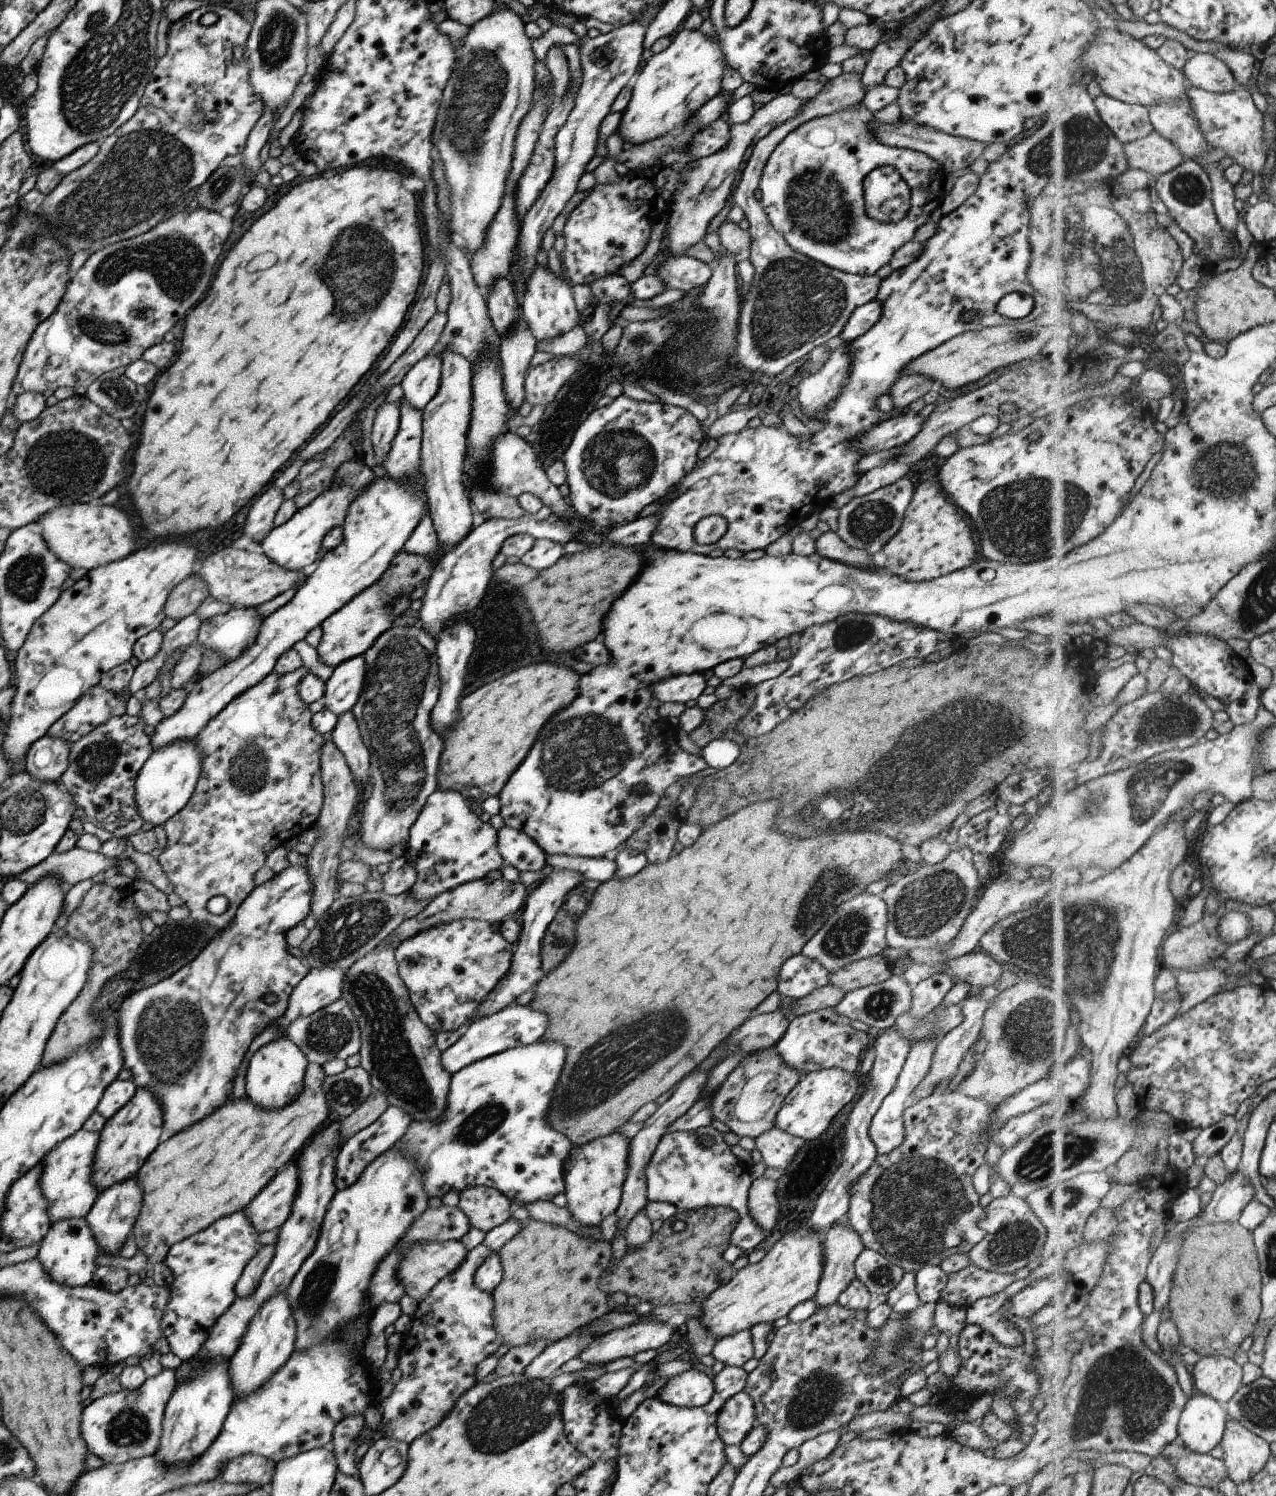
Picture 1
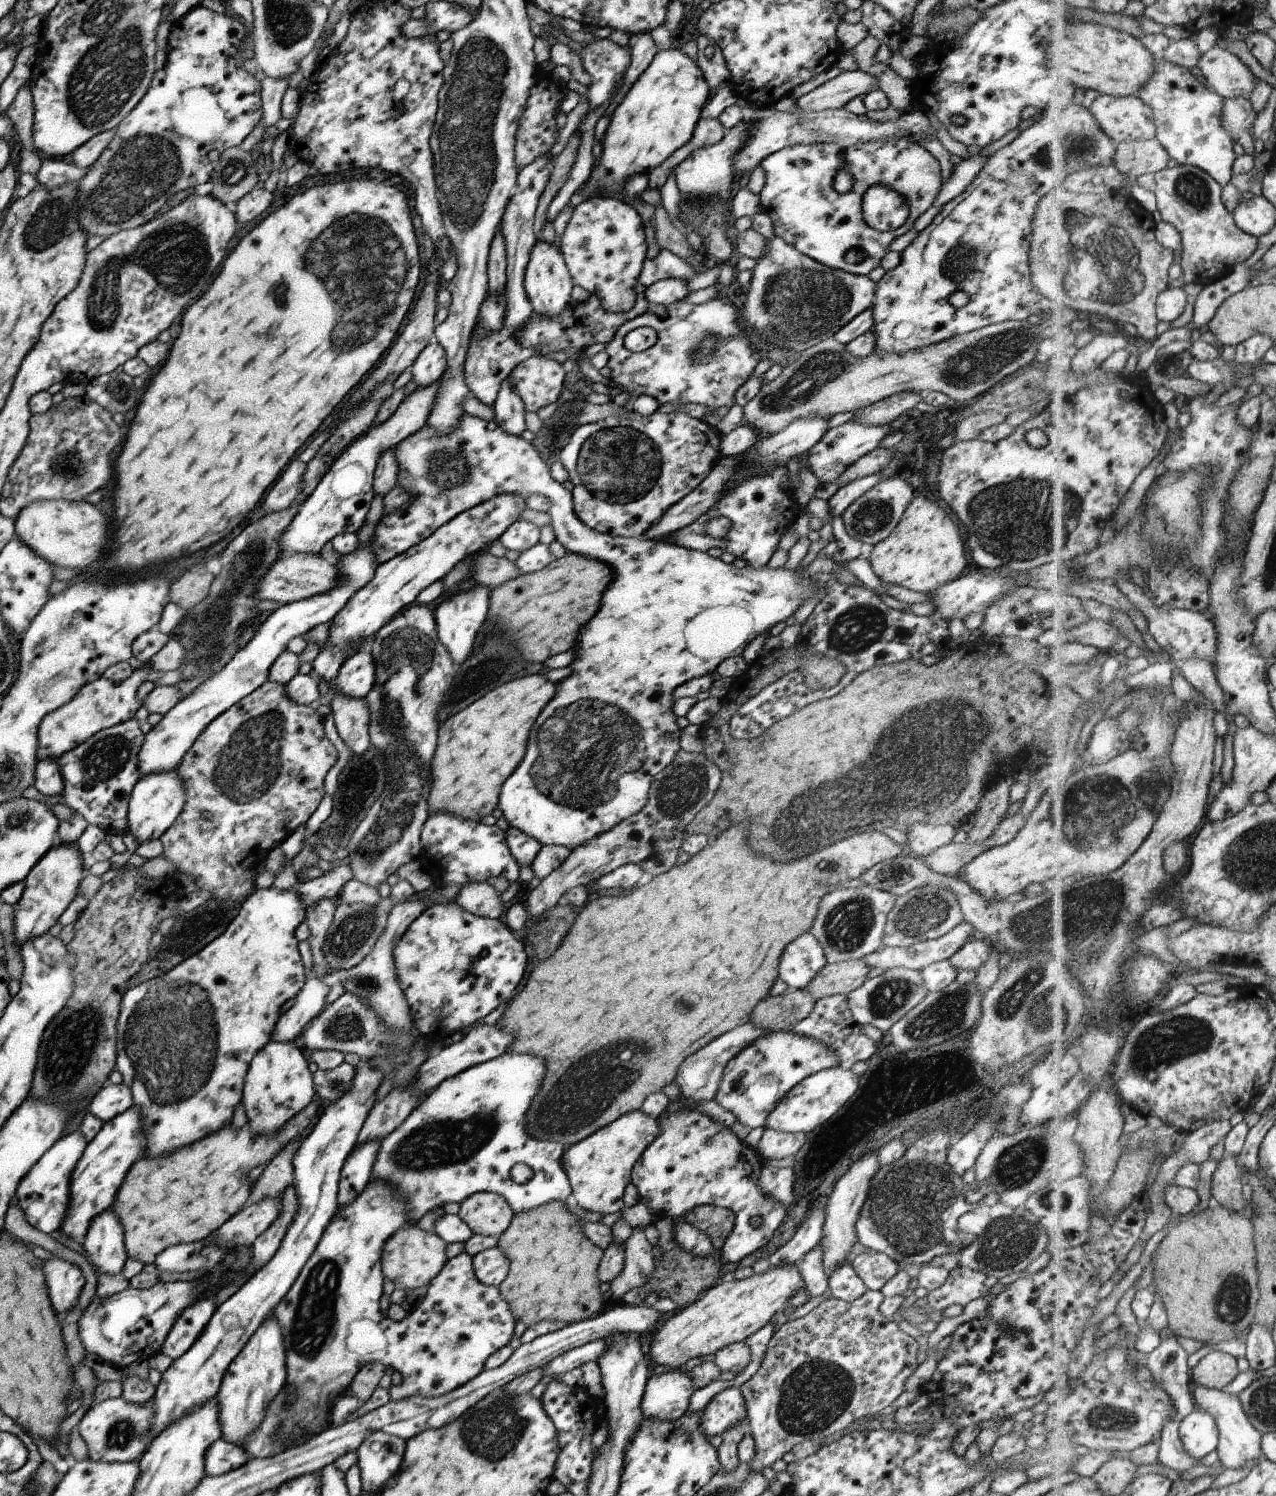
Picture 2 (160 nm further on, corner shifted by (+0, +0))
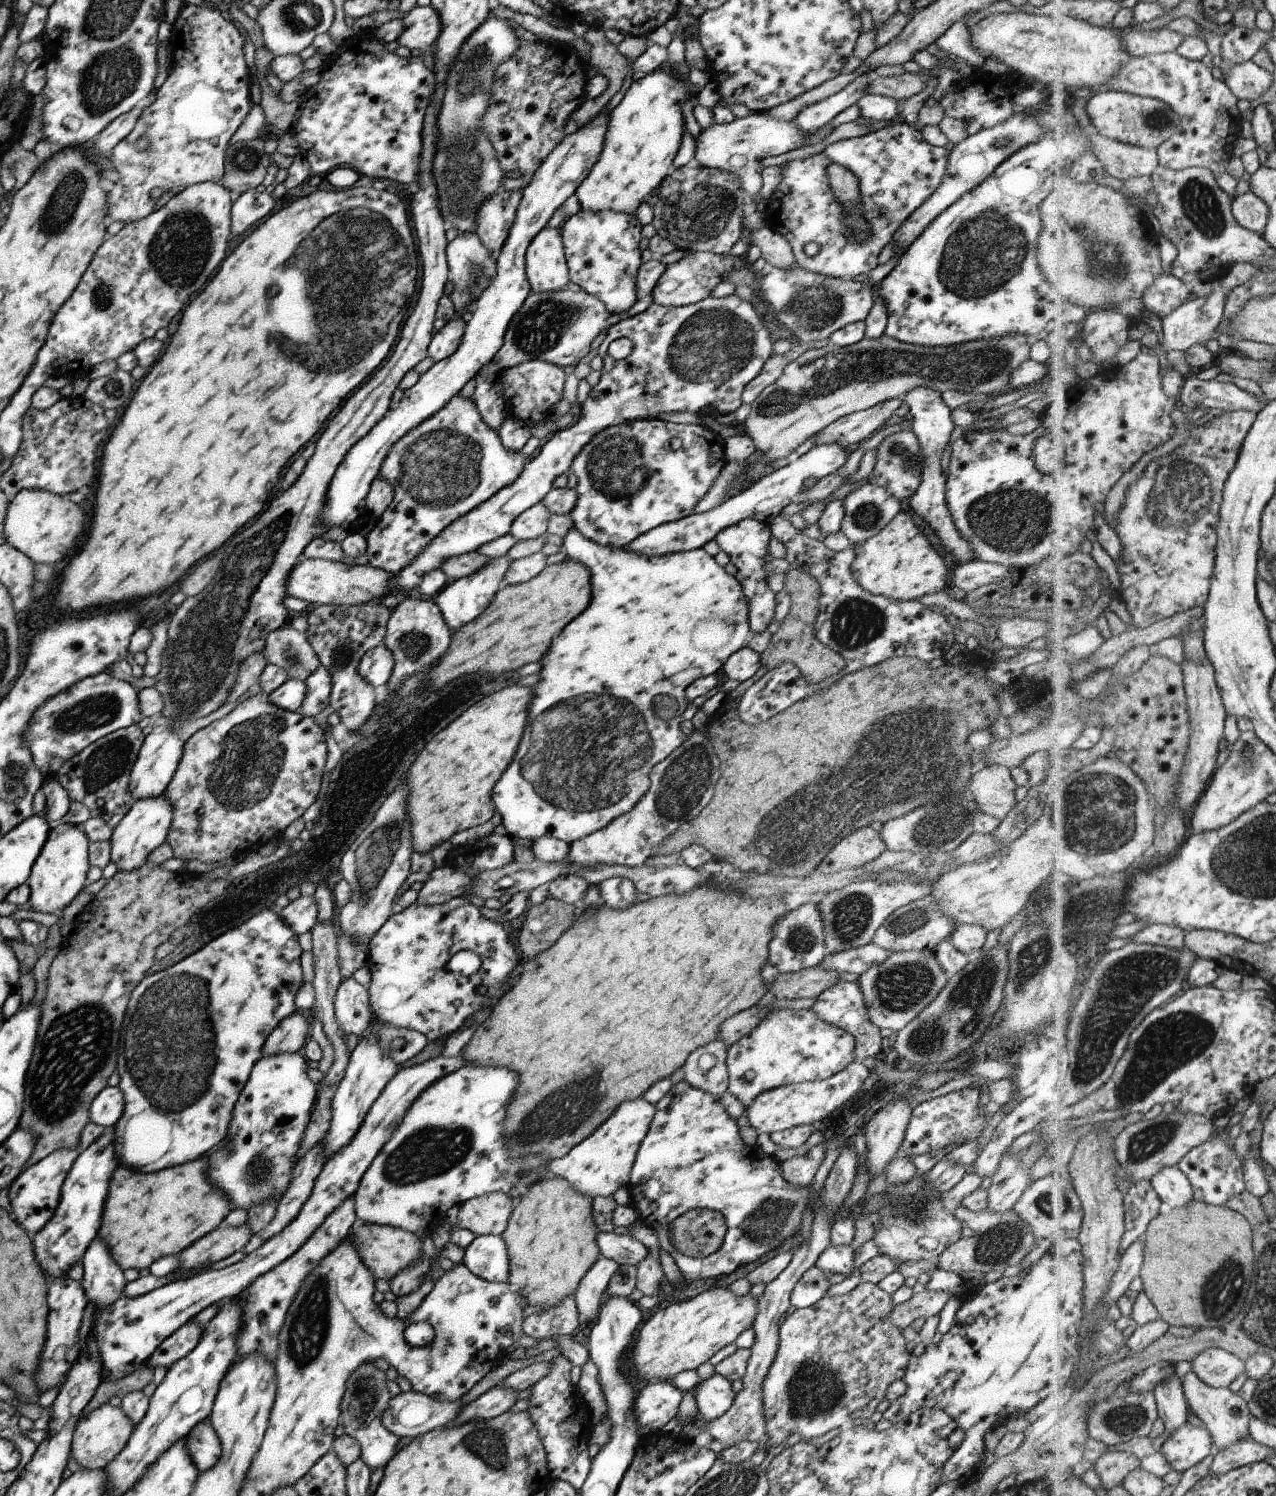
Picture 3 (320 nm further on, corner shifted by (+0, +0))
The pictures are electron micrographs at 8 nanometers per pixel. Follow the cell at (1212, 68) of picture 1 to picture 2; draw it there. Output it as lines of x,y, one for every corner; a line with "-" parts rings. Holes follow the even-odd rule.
1216,44
1201,55
1197,67
1205,84
1226,99
1250,99
1256,89
1257,78
1253,70
1241,58

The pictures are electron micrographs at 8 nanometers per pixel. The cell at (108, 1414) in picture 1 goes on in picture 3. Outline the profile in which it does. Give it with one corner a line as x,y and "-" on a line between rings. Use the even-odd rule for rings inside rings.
105,1403
75,1423
70,1442
70,1456
83,1469
102,1469
126,1445
134,1426
119,1407

